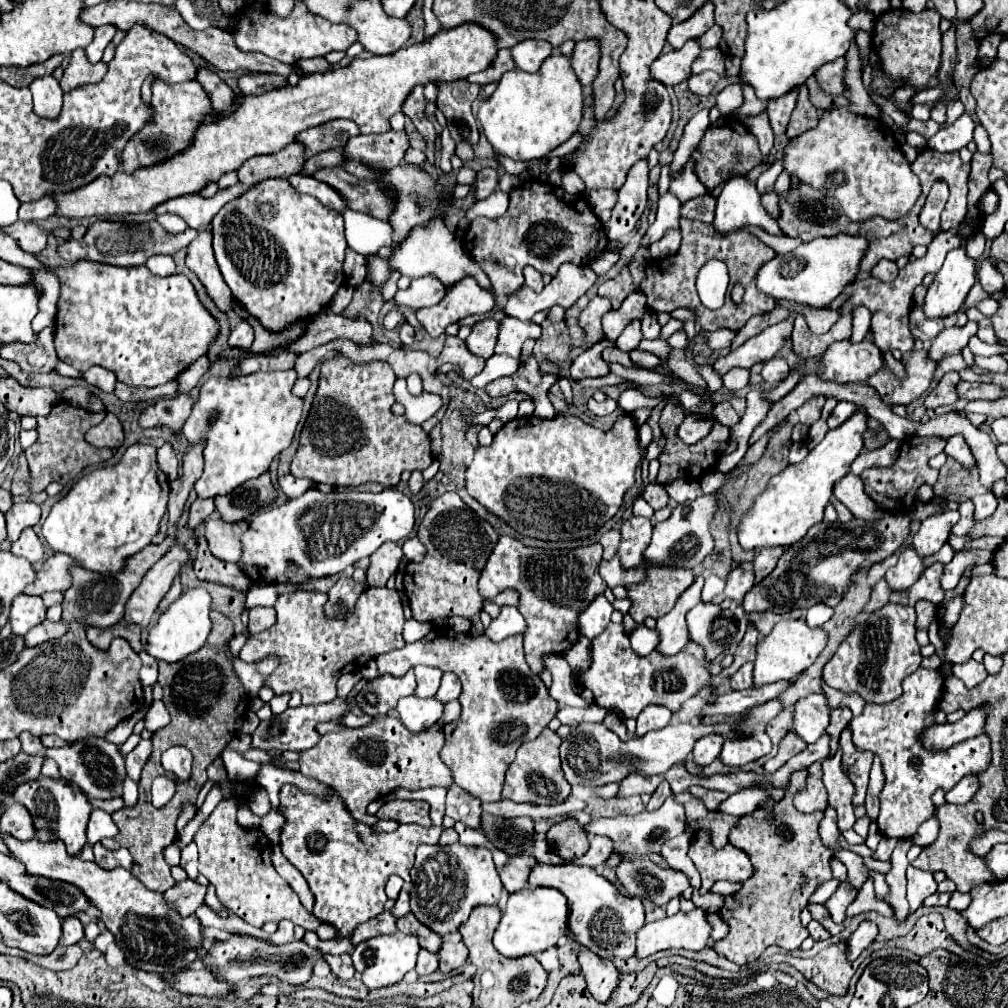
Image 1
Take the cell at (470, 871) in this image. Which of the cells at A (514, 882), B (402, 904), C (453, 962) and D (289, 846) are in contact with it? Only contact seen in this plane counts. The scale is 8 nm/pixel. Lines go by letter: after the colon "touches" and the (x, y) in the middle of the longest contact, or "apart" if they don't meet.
A: touches (500, 877)
B: touches (409, 899)
C: touches (451, 932)
D: touches (414, 858)

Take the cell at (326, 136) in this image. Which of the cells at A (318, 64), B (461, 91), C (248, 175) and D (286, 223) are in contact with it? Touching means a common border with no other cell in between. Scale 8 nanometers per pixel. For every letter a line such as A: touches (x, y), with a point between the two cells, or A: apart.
A: apart
B: apart
C: touches (304, 145)
D: apart

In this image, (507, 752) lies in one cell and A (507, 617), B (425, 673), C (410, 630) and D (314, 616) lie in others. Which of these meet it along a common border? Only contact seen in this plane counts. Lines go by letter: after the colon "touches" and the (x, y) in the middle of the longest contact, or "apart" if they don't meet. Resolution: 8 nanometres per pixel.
A: touches (503, 639)
B: touches (429, 665)
C: touches (420, 638)
D: touches (390, 650)

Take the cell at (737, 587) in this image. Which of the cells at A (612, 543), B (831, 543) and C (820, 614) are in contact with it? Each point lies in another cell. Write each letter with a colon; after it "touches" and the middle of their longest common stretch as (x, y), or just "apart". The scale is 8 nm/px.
A: apart
B: touches (748, 592)
C: apart

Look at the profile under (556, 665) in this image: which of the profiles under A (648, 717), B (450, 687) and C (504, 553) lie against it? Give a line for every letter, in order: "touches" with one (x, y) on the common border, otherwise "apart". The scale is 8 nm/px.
A: apart
B: apart
C: touches (548, 652)

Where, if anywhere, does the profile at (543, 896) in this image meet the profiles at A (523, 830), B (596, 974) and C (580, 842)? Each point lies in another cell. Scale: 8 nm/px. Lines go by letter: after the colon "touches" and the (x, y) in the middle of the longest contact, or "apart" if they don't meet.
A: apart
B: apart
C: apart

